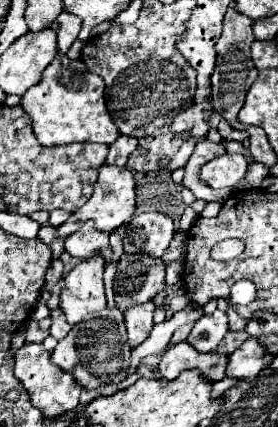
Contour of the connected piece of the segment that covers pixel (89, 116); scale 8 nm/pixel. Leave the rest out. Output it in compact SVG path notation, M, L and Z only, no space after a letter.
M55 55L55 59L43 71L41 81L27 89L21 97L21 107L31 119L35 137L41 145L67 145L75 141L113 143L119 131L113 125L105 107L105 83L99 75L91 73L81 59L71 61L67 55Z

